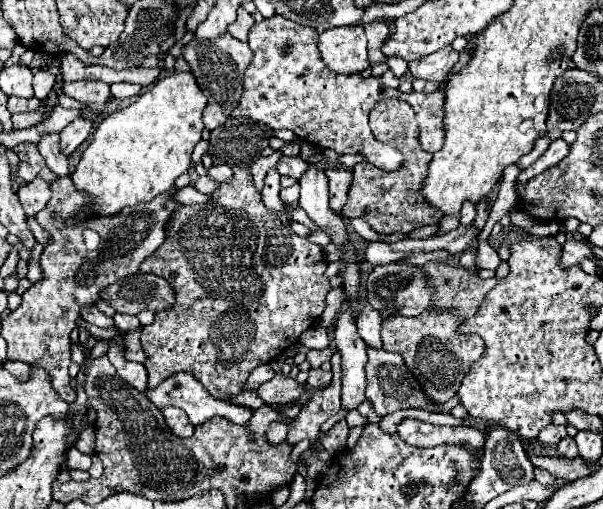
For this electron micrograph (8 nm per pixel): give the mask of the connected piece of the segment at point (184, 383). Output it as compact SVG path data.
M181 372L181 374L175 374L173 378L167 378L165 382L161 382L161 386L157 386L153 392L147 392L147 398L157 406L157 408L165 408L165 406L177 406L177 408L181 408L187 416L189 416L189 420L191 420L191 424L201 424L201 422L205 422L205 420L211 420L211 418L225 418L225 420L229 420L229 422L233 422L233 424L243 424L245 426L245 422L249 422L249 418L251 418L251 414L253 414L253 410L249 408L249 406L241 406L241 404L233 404L233 402L225 402L225 400L217 400L217 398L213 398L203 386L201 386L201 382L197 382L191 374L187 374L187 372Z

